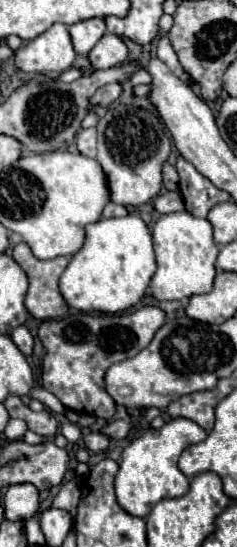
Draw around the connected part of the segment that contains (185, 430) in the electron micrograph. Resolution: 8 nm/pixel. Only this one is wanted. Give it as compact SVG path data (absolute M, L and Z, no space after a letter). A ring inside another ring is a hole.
M175 418L169 420L161 430L145 430L139 438L135 438L121 454L119 472L115 474L115 496L119 506L137 518L143 518L149 514L149 510L163 498L179 498L189 490L187 476L177 468L177 460L181 452L205 440L207 434L201 426L187 418Z

